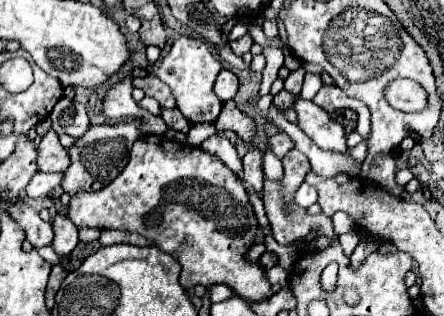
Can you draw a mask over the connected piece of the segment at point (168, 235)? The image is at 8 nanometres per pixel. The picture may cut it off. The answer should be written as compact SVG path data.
M154 134L138 138L132 146L130 162L120 172L120 176L98 192L84 192L74 196L68 206L68 218L78 228L116 228L146 236L160 250L168 252L182 264L180 282L186 290L194 288L196 284L228 284L238 296L246 300L264 300L272 294L260 264L244 260L244 254L252 244L258 228L246 190L232 170L228 170L216 156L204 152L198 146L182 146L174 140Z

